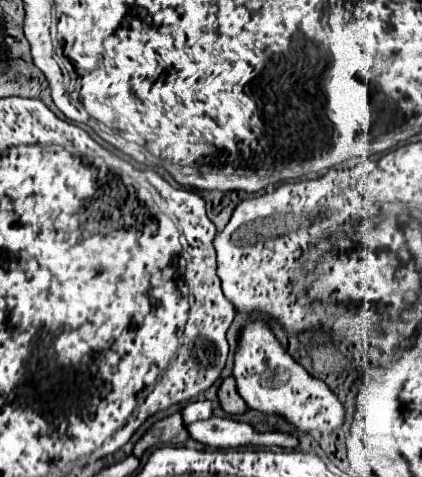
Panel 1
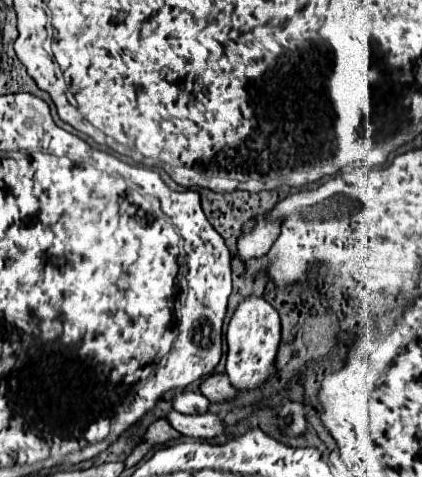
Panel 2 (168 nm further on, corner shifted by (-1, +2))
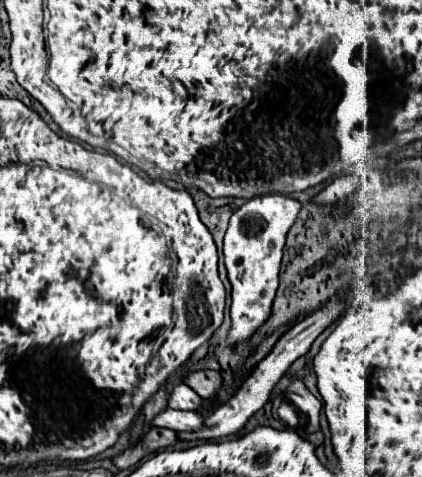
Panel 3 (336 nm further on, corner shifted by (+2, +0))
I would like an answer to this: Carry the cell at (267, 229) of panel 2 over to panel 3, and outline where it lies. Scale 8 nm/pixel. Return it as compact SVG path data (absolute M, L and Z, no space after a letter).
M260 195L246 201L232 217L224 237L224 263L232 285L232 329L230 343L248 339L270 315L278 289L282 247L290 225L300 211L300 203L284 195Z

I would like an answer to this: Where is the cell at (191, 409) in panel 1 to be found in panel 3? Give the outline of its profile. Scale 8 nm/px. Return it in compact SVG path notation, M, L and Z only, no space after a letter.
M178 383L168 399L168 407L172 409L182 409L182 411L198 411L202 405L202 399L198 397L196 391L192 391L188 385Z

